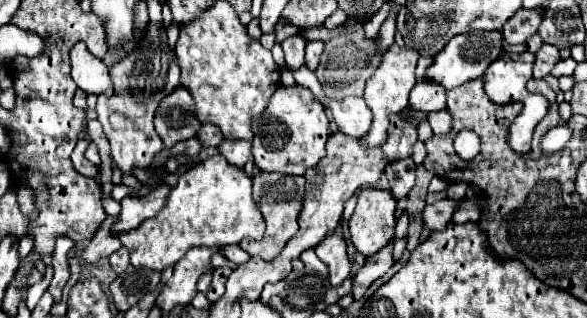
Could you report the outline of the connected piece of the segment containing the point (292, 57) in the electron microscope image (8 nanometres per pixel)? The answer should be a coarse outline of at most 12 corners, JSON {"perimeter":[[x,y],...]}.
{"perimeter":[[300,35],[282,41],[286,65],[297,70],[305,64],[306,40]]}

